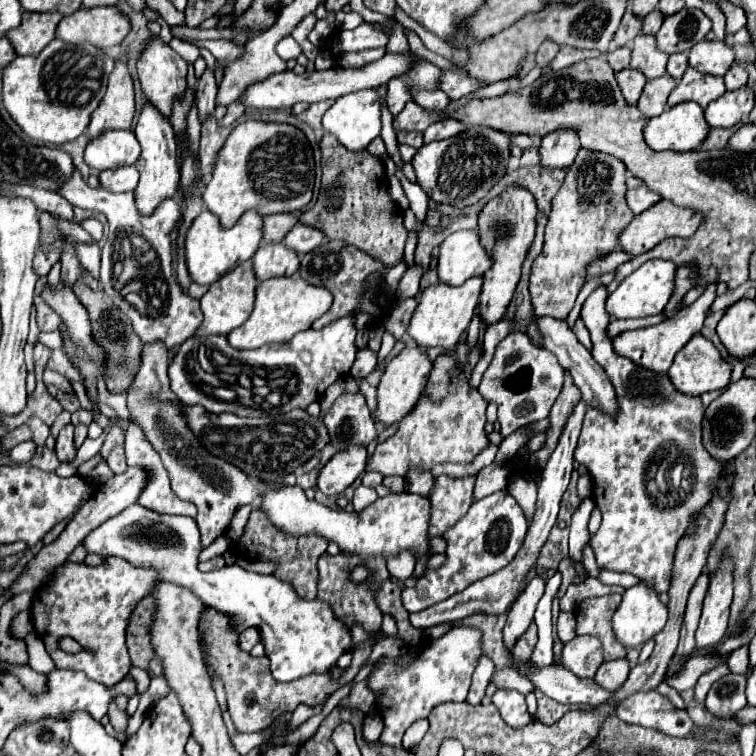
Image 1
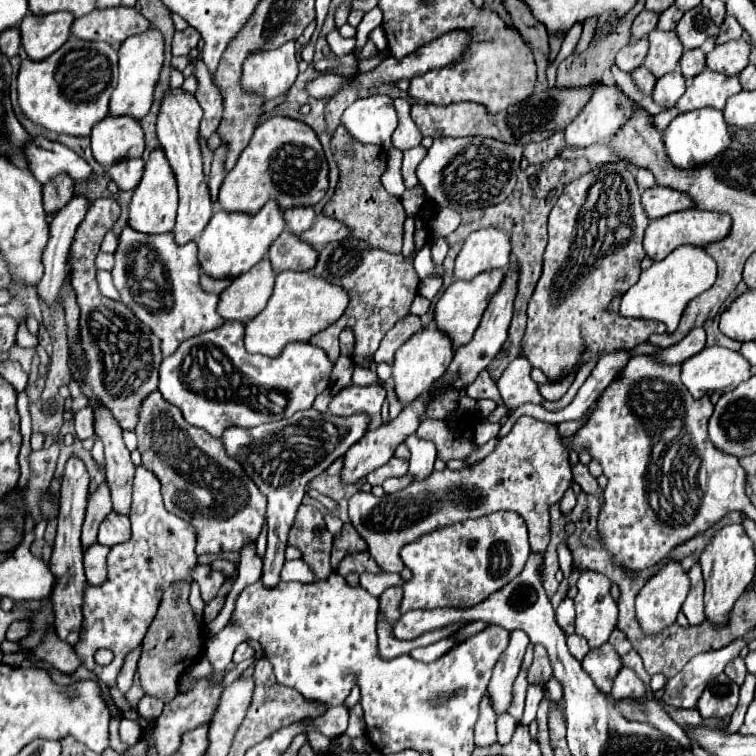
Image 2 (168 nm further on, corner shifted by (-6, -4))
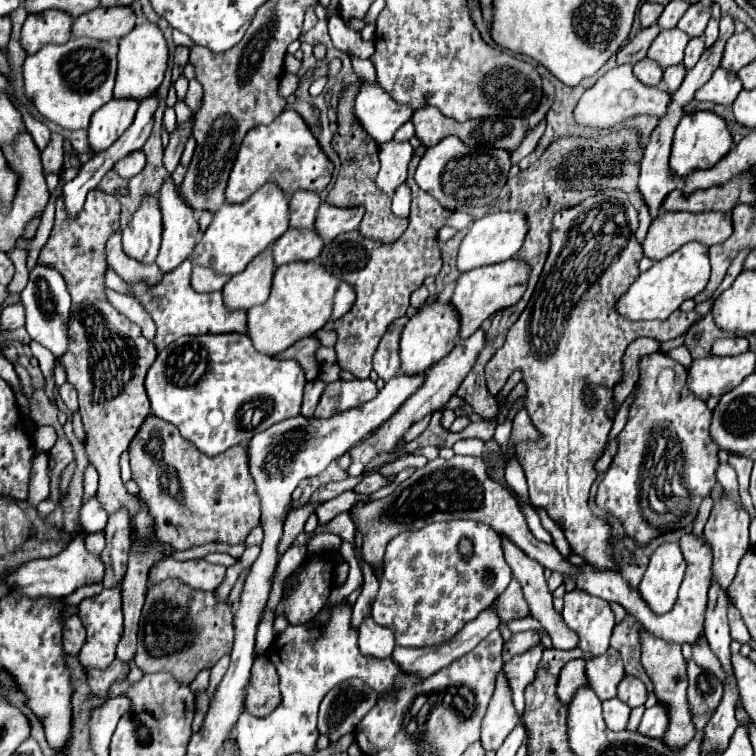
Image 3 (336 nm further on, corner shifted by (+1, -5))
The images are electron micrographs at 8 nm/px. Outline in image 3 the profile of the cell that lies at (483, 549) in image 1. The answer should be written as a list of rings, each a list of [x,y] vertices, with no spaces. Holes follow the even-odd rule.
[[[444,521],[432,523],[418,531],[400,533],[386,547],[386,565],[380,579],[380,591],[372,605],[372,619],[380,625],[388,625],[396,631],[396,641],[402,647],[424,647],[440,645],[454,637],[464,623],[478,617],[510,583],[512,569],[508,567],[502,551],[502,535],[492,531],[488,525],[478,521]],[[470,537],[474,543],[474,553],[470,559],[462,559],[458,553],[458,539]]]

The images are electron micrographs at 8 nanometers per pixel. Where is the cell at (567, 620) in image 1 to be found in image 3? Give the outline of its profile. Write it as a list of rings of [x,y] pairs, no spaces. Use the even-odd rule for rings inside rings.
[[[572,659],[568,661],[562,671],[560,671],[560,677],[558,677],[558,687],[556,687],[556,693],[558,693],[558,699],[560,703],[568,703],[574,695],[574,691],[582,685],[586,685],[586,675],[584,675],[584,659]]]

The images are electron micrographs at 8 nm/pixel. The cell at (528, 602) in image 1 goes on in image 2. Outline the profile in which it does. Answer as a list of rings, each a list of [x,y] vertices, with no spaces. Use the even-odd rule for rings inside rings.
[[[519,630],[511,632],[509,646],[503,652],[503,656],[499,658],[499,664],[493,670],[493,678],[489,682],[487,694],[489,694],[491,706],[493,706],[497,716],[505,714],[509,710],[509,706],[511,706],[513,682],[515,682],[515,678],[519,674],[527,644],[529,644],[529,638],[527,638],[525,632],[519,632]]]

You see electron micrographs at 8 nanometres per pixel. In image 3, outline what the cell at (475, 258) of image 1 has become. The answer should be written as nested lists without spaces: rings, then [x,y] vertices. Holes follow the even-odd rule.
[[[488,213],[486,217],[478,219],[466,233],[466,237],[460,243],[460,251],[458,251],[458,259],[456,259],[456,267],[460,273],[476,269],[476,267],[484,267],[484,265],[494,265],[494,263],[502,263],[510,257],[516,255],[516,251],[522,247],[522,241],[526,237],[526,221],[520,213]]]

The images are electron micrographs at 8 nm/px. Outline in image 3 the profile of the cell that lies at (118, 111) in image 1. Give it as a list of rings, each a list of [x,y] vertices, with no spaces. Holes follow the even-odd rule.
[[[144,21],[142,25],[136,25],[128,35],[124,35],[120,39],[114,99],[142,101],[144,97],[148,97],[148,93],[156,93],[162,79],[164,79],[166,61],[168,61],[168,47],[166,47],[164,35],[158,29],[158,25],[154,25],[150,21]]]

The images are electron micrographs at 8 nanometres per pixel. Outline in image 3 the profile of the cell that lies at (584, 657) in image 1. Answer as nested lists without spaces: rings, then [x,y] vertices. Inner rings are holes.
[[[608,649],[604,655],[586,661],[586,677],[588,685],[600,697],[600,701],[616,697],[616,685],[624,677],[624,665],[620,661],[620,653],[616,649]]]

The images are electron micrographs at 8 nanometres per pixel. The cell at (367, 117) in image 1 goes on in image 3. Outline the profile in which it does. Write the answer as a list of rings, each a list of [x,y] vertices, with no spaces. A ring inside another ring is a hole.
[[[362,83],[356,101],[354,115],[362,129],[378,143],[392,141],[396,129],[412,117],[412,109],[408,105],[396,103],[380,85]]]

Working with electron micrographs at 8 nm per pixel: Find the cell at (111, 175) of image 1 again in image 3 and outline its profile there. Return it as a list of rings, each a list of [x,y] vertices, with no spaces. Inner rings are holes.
[[[136,151],[136,153],[130,153],[128,157],[120,159],[116,165],[114,165],[114,171],[124,177],[124,179],[132,179],[134,175],[138,175],[144,167],[146,159],[144,159],[144,153],[142,151]]]

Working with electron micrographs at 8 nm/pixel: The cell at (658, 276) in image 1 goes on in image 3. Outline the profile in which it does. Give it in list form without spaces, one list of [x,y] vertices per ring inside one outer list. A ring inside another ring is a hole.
[[[686,243],[672,255],[664,257],[662,261],[656,261],[646,273],[640,273],[640,277],[632,283],[628,293],[620,297],[616,303],[616,311],[622,317],[628,317],[630,321],[640,319],[658,319],[666,321],[686,299],[696,297],[710,279],[710,261],[708,261],[708,249],[700,243]]]

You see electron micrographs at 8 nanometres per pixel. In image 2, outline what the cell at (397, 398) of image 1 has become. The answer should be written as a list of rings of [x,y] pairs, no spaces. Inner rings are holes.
[[[437,326],[425,328],[417,334],[413,334],[397,352],[395,352],[395,362],[393,362],[393,384],[395,384],[395,392],[397,398],[403,404],[409,404],[411,400],[415,400],[419,394],[427,392],[435,380],[439,380],[439,376],[445,374],[445,370],[449,368],[453,360],[453,344],[449,340],[449,336],[445,336]]]

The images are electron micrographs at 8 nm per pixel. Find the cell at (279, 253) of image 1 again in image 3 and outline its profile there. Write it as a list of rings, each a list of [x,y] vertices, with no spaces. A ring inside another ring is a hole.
[[[288,229],[280,239],[272,243],[274,265],[286,265],[294,261],[314,261],[324,247],[324,241],[316,237],[314,229]]]

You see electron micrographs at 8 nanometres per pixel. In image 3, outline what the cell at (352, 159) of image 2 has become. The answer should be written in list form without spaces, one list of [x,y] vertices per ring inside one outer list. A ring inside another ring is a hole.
[[[350,85],[342,97],[340,97],[340,105],[338,105],[338,131],[332,139],[332,147],[340,157],[340,173],[338,179],[334,183],[334,187],[330,189],[326,201],[334,207],[364,207],[366,213],[362,217],[360,223],[360,235],[380,241],[384,245],[392,245],[392,241],[396,241],[408,221],[406,219],[398,219],[392,209],[390,209],[390,199],[388,195],[384,195],[378,187],[376,187],[376,175],[378,175],[378,145],[376,141],[372,141],[362,127],[358,127],[356,117],[352,115],[352,105],[354,105],[354,97],[358,93],[356,85]]]

